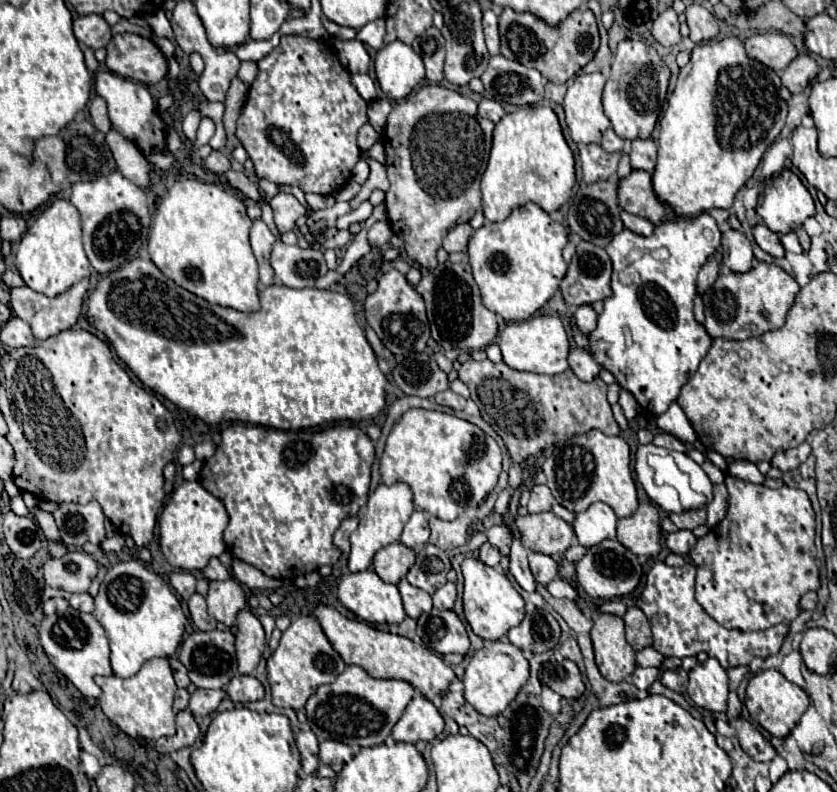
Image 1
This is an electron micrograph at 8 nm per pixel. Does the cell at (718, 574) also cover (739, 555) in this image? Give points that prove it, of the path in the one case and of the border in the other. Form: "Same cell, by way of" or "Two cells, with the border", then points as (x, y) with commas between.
Same cell, by way of (722, 574)

